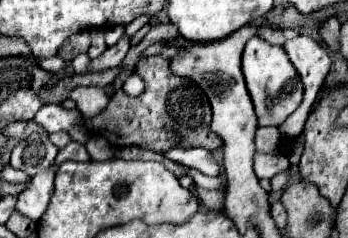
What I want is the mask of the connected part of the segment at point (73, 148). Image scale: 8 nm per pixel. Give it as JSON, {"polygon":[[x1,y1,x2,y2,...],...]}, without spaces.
{"polygon":[[71,141,67,147,63,147,59,151,59,155,55,159,55,165,59,167,63,161,81,161,81,163,87,163,87,161,91,161,91,157,89,157,85,145,81,145,77,141]]}

